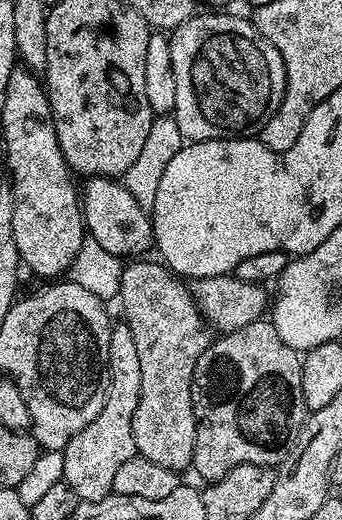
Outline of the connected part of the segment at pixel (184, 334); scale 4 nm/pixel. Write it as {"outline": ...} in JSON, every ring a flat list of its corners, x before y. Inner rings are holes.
{"outline":[[137,258,132,262,126,263,121,269,121,290,119,293,119,301,121,300,121,312,124,323,128,324,131,334,135,334,135,347,139,354,139,406,135,406,135,418,131,418,131,434,135,438,135,446,137,447,137,455,143,457,147,462,155,462,155,466,163,466,167,470,178,474,184,473,184,468,188,469,193,462,195,454,195,434,197,433,197,419,195,418,195,410,193,409,193,399,191,398,191,386,193,385,193,375,195,374,195,366,199,362,199,358,203,354,203,350,207,350,211,343,211,329,205,323,205,317,201,314,196,300,193,298,192,291,187,287,186,281,182,277,174,274,171,269,166,268,164,263,158,262,156,259,145,260,147,258]]}

